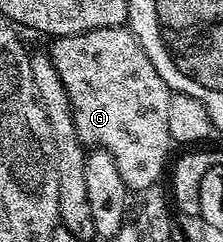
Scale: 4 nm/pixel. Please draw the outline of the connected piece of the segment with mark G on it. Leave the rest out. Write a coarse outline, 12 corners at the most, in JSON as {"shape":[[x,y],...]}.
{"shape":[[132,30],[54,38],[82,146],[162,181],[171,91]]}

